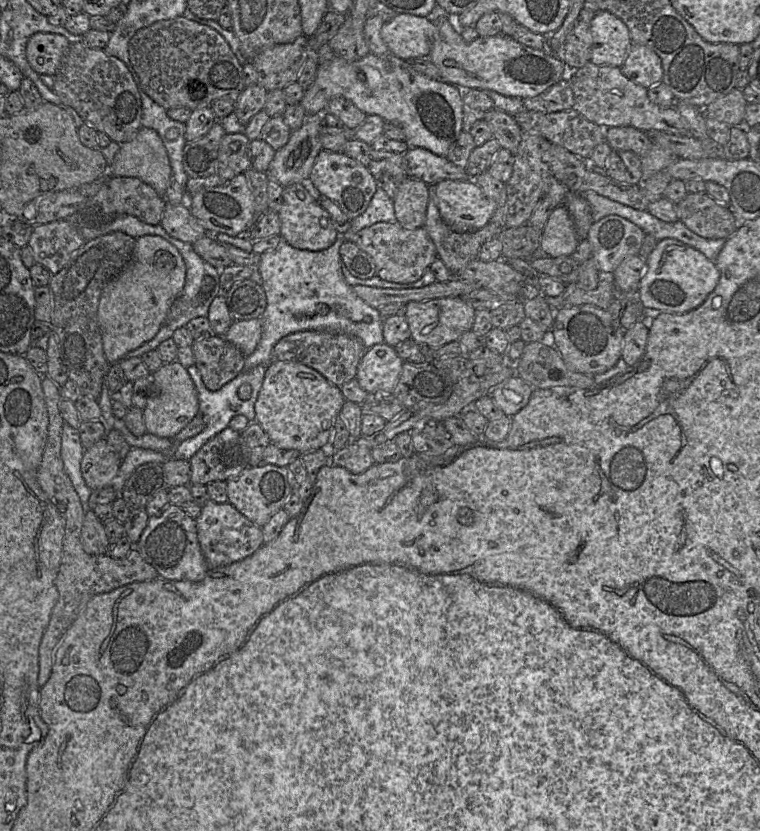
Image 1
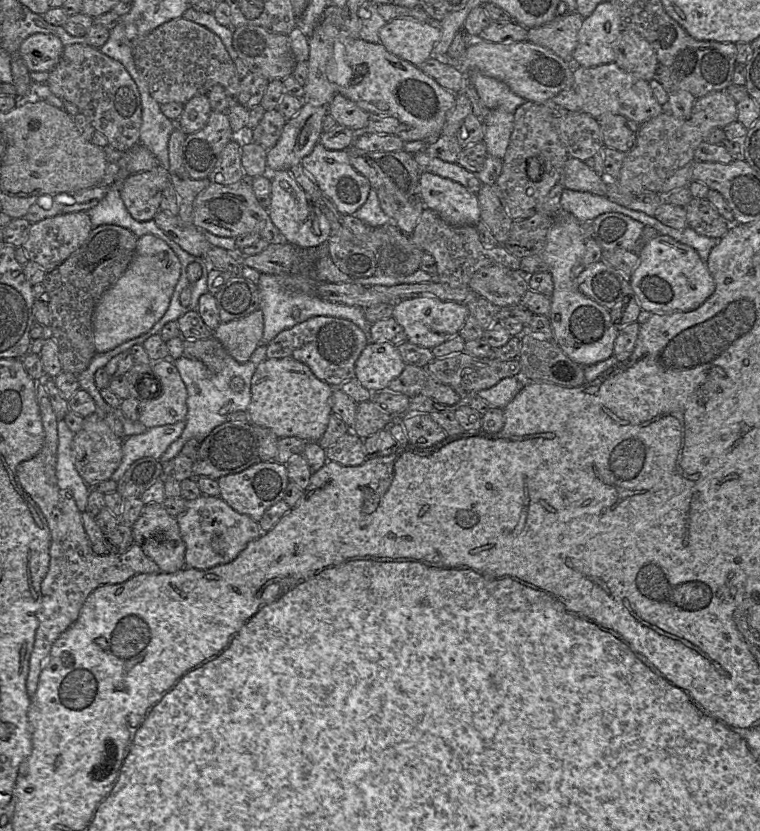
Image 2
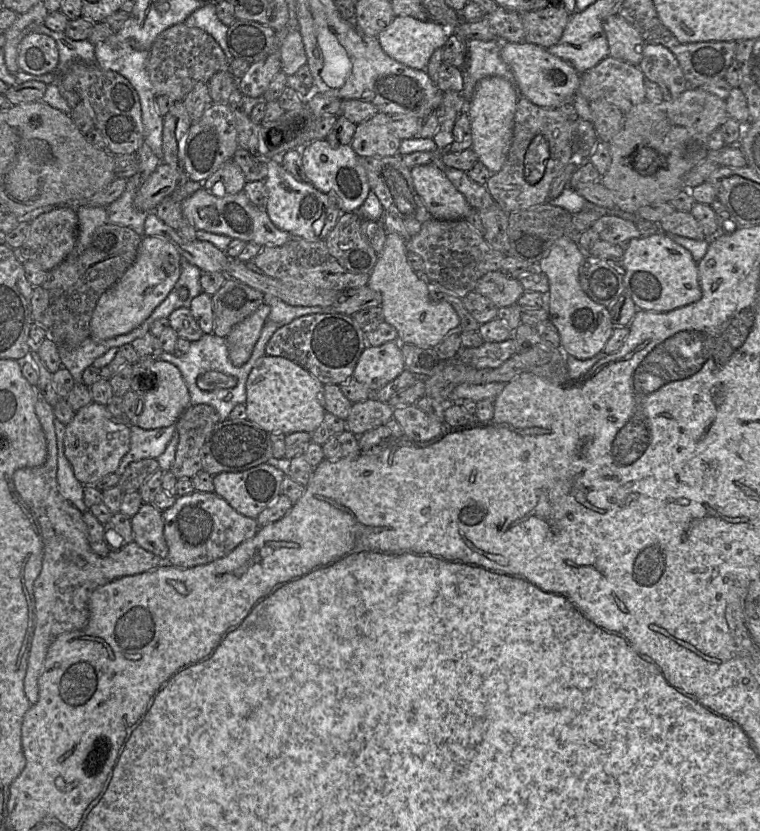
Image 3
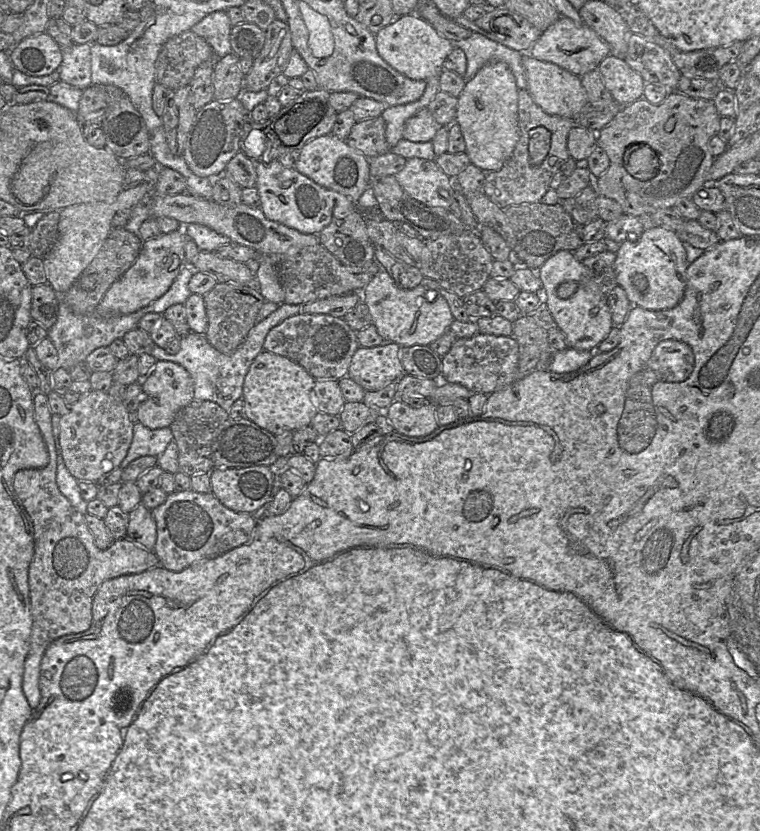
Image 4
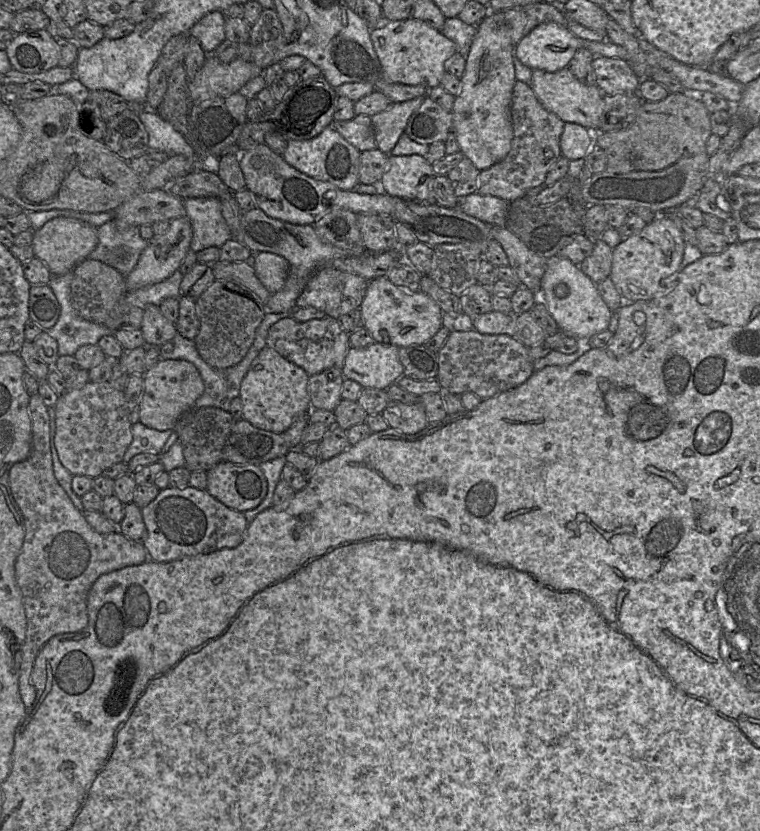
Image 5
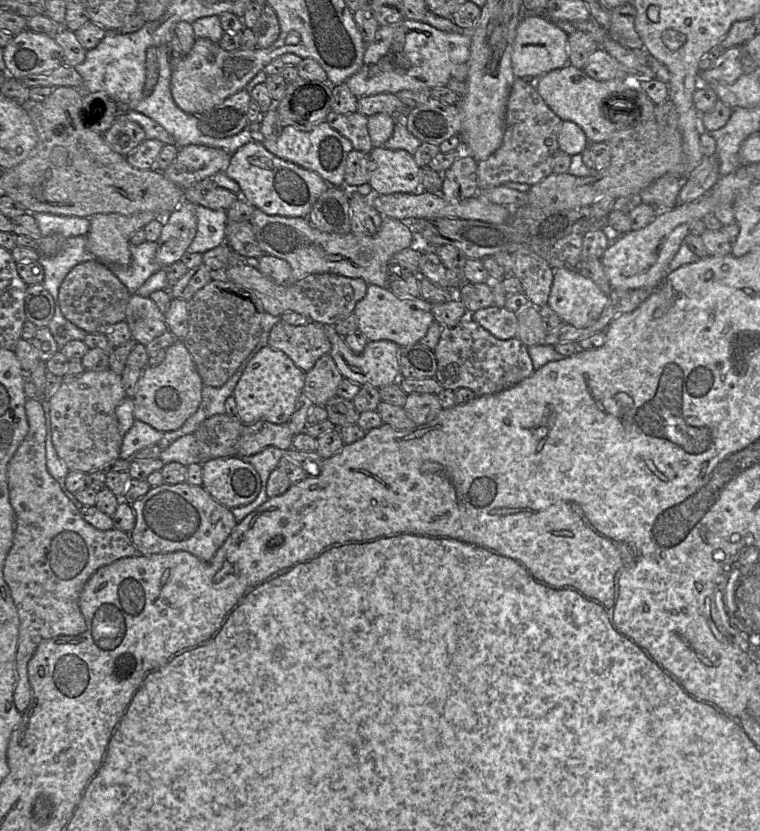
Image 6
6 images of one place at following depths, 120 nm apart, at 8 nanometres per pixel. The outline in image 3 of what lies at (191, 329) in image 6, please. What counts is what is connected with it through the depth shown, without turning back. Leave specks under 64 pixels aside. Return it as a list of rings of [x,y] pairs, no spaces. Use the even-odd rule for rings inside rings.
[[[229,277],[211,297],[214,313],[212,333],[222,338],[264,304],[264,293]]]

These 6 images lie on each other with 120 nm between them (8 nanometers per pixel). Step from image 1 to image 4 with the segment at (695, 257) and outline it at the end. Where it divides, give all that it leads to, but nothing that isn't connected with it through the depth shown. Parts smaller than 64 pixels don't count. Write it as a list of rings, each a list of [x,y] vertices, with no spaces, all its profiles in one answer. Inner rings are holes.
[[[655,226],[645,230],[634,242],[620,244],[615,260],[617,284],[621,286],[632,305],[650,310],[675,307],[683,298],[686,288],[686,250],[676,232]]]

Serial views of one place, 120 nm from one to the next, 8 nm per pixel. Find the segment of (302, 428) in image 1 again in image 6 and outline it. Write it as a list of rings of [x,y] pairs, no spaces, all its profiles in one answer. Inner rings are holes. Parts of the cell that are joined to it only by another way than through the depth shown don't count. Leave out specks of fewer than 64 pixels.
[[[267,345],[249,360],[234,389],[237,416],[244,425],[252,425],[258,421],[286,423],[294,413],[304,384],[305,372],[284,352]]]

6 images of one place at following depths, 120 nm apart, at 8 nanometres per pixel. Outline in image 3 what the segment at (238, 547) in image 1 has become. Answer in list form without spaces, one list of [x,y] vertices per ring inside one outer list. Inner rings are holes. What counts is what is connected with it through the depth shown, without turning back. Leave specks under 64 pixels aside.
[[[194,491],[176,497],[175,503],[162,512],[164,537],[168,546],[166,563],[178,568],[192,568],[211,563],[228,555],[259,530],[254,518],[238,513],[214,492]]]

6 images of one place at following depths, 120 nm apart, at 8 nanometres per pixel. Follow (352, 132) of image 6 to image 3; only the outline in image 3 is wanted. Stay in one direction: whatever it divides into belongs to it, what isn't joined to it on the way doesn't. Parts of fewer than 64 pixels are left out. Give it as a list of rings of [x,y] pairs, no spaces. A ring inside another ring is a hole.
[[[380,112],[357,125],[350,146],[358,156],[386,157],[399,154],[400,144],[388,129],[387,114]]]

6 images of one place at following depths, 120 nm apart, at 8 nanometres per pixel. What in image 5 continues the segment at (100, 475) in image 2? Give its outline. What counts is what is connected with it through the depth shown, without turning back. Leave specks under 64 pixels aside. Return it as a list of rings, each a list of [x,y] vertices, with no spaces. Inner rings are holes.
[[[87,382],[82,388],[59,395],[54,406],[54,443],[59,460],[73,476],[100,476],[107,468],[123,461],[132,442],[130,405],[124,391],[107,382]]]

